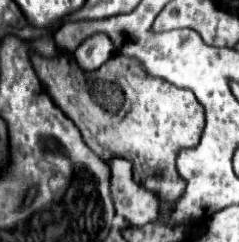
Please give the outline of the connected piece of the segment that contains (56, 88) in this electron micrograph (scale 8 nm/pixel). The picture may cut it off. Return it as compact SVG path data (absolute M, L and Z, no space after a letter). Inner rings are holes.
M32 51L32 65L54 103L76 123L88 147L102 159L124 157L132 163L136 183L156 191L168 211L182 191L184 181L176 173L176 153L182 147L196 147L204 131L204 107L188 89L154 79L132 59L110 57L104 67L96 71L80 71L74 55L58 51L56 57L46 59Z

